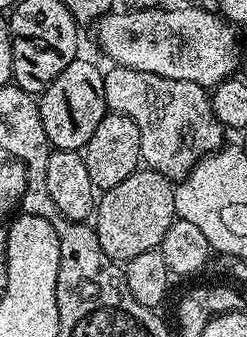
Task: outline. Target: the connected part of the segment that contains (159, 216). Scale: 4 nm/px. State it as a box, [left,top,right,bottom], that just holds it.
[94,169,178,265]

